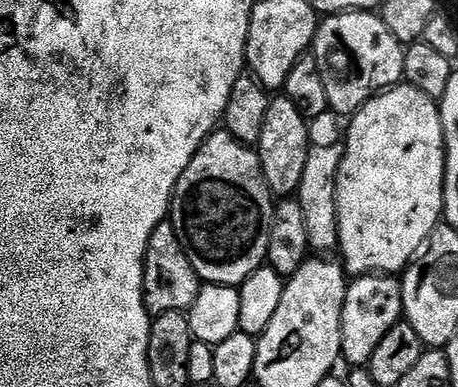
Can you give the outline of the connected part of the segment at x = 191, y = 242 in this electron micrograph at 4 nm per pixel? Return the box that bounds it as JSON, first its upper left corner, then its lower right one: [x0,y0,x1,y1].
[168,129,275,287]

